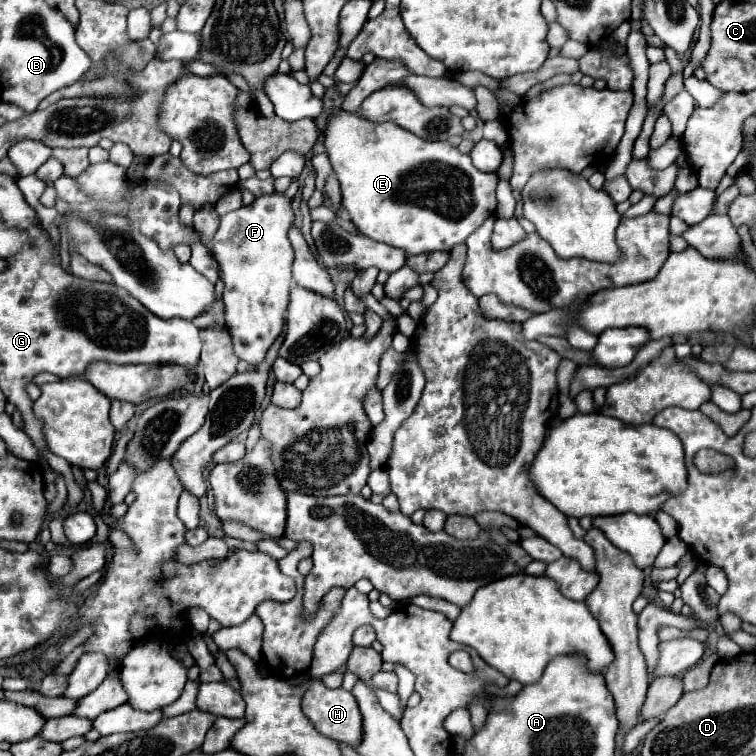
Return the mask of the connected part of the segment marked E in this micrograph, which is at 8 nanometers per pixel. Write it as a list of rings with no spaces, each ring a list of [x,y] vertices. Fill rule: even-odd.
[[[332,109],[324,129],[324,147],[340,181],[342,209],[350,215],[358,233],[392,247],[400,247],[408,255],[438,249],[450,251],[454,245],[464,243],[468,235],[474,233],[496,209],[496,173],[482,173],[472,165],[470,155],[462,155],[450,143],[424,141],[392,121],[374,123],[364,119],[360,113]]]

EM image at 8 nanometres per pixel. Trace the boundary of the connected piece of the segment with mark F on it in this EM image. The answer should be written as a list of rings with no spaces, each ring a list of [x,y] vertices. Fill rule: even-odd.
[[[270,193],[256,197],[252,205],[240,207],[232,213],[226,213],[220,217],[220,227],[216,231],[216,237],[212,241],[214,257],[220,263],[224,271],[224,315],[226,315],[226,327],[234,341],[234,353],[250,363],[252,367],[258,365],[258,361],[264,361],[268,347],[274,343],[274,339],[280,335],[284,327],[284,315],[288,307],[288,295],[292,287],[292,261],[294,251],[288,239],[288,231],[294,223],[294,211],[290,205],[290,199],[284,193]]]

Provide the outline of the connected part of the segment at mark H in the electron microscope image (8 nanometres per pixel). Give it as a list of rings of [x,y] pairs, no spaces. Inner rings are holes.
[[[314,681],[312,687],[304,695],[304,715],[312,721],[316,731],[320,731],[326,737],[332,737],[336,741],[342,741],[356,749],[362,741],[362,713],[358,709],[358,703],[350,691],[340,689],[328,689],[320,681]]]

